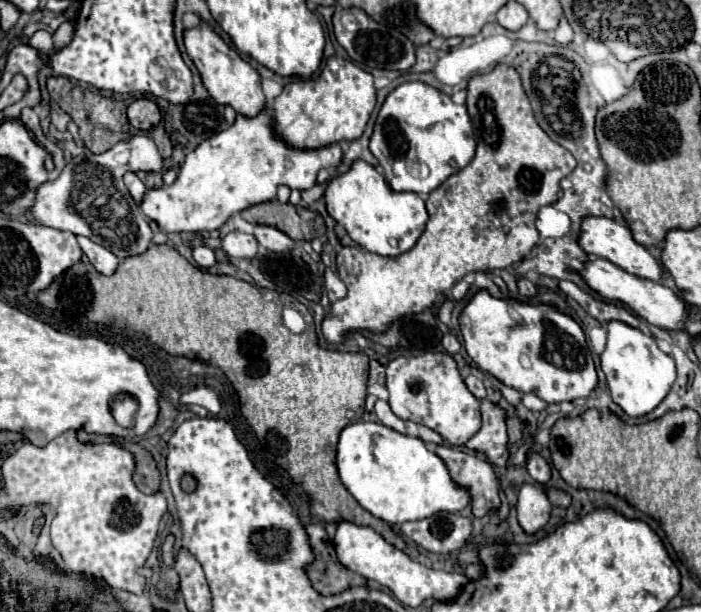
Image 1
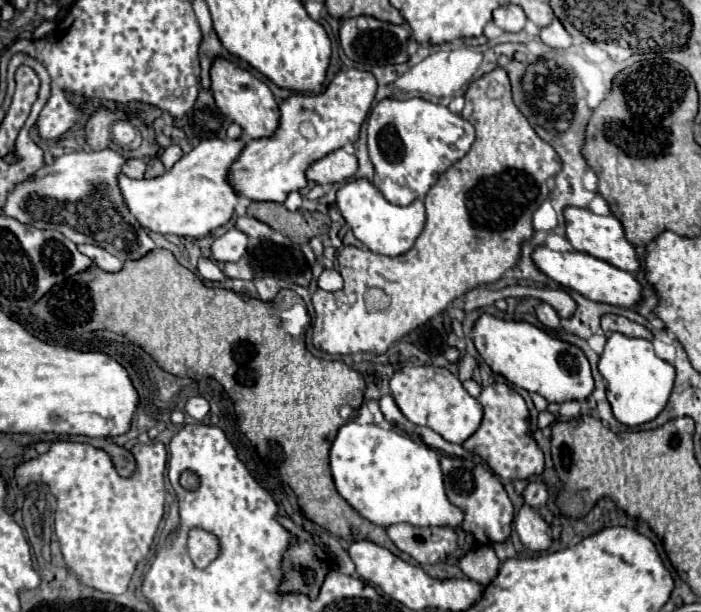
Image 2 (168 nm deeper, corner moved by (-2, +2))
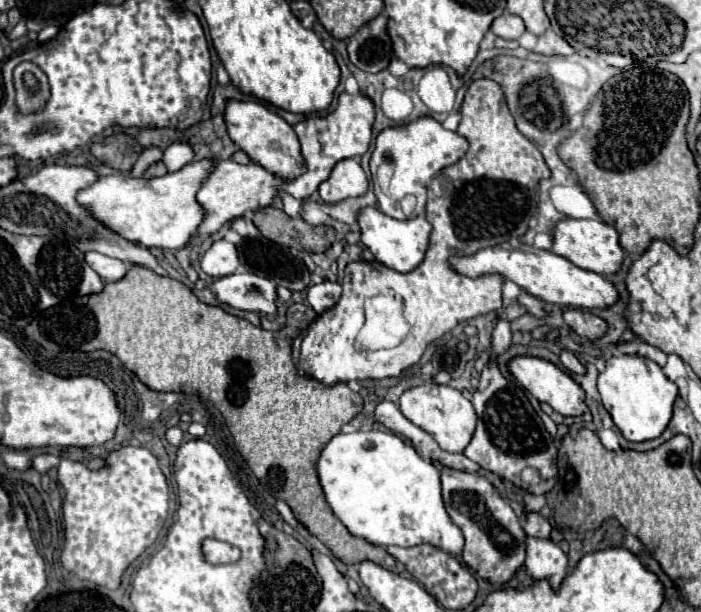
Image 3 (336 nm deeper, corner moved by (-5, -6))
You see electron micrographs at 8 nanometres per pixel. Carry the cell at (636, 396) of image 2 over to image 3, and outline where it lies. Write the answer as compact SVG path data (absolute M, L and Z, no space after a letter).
M613 355L605 363L605 371L597 379L597 389L603 399L603 407L611 413L613 423L629 441L647 441L659 437L669 419L673 401L677 397L677 385L663 373L663 369L641 355Z

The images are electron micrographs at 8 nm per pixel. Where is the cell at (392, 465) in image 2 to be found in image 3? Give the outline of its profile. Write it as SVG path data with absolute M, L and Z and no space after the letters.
M373 429L373 431L355 431L355 433L339 433L335 435L323 449L317 461L317 473L321 487L325 491L327 503L331 505L337 519L357 537L367 539L369 543L389 547L413 547L421 543L431 543L451 555L463 551L463 533L451 521L445 511L441 497L441 475L439 469L417 455L417 451L399 439L389 430Z

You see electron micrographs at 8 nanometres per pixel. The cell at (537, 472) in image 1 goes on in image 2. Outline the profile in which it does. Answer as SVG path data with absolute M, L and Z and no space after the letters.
M530 481L528 487L524 489L524 505L532 507L534 511L540 511L546 505L548 491L542 481Z

